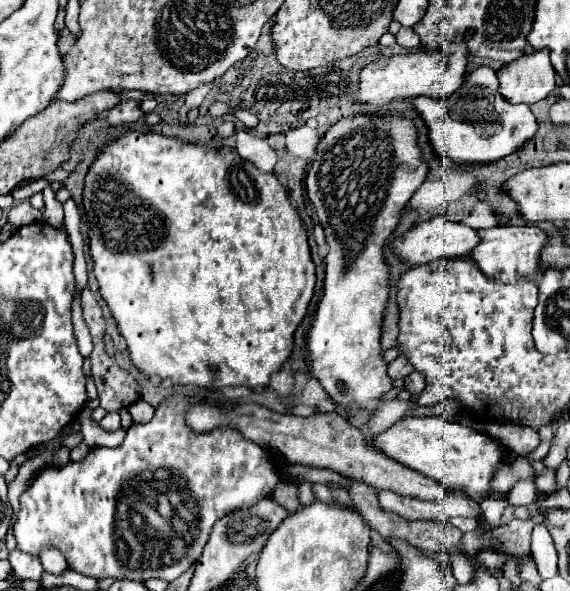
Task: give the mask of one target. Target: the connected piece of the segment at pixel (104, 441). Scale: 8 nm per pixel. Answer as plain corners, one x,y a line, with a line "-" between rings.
84,408
78,416
78,422
80,422
80,432
84,436
84,442
94,448
94,446
108,446
108,448
116,448
124,442
126,438
126,430
120,428
116,432
104,432
98,422
94,420
88,420
88,408

